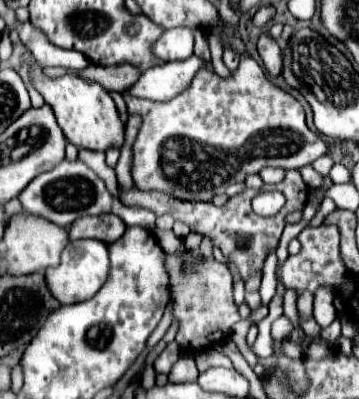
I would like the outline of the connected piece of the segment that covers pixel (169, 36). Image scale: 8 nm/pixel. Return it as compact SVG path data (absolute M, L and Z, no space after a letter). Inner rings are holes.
M172 28L166 30L160 40L154 44L154 54L166 62L170 60L186 60L192 56L194 34L190 28Z

